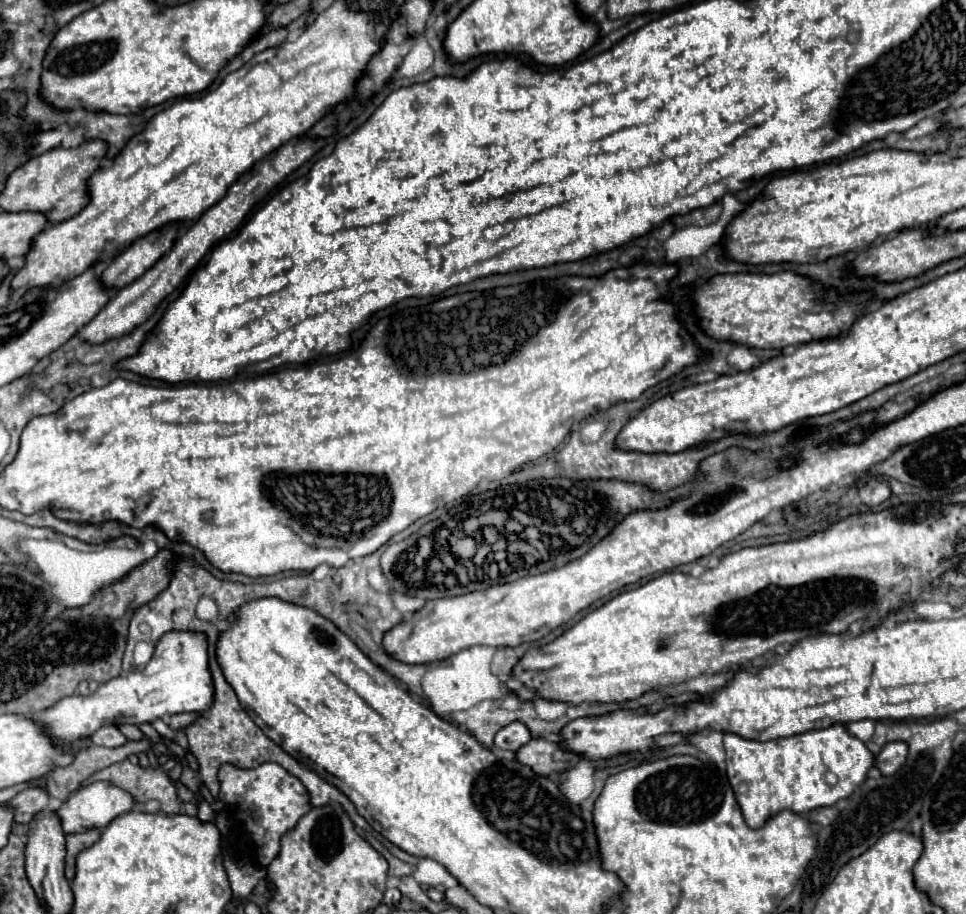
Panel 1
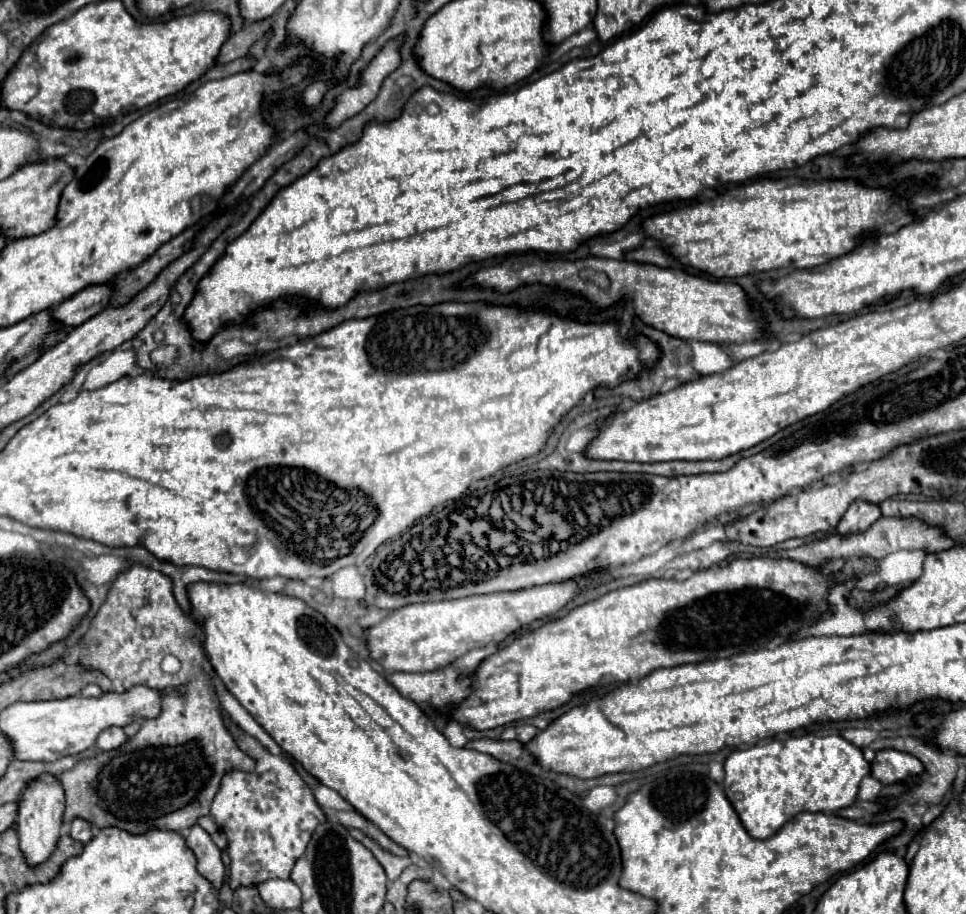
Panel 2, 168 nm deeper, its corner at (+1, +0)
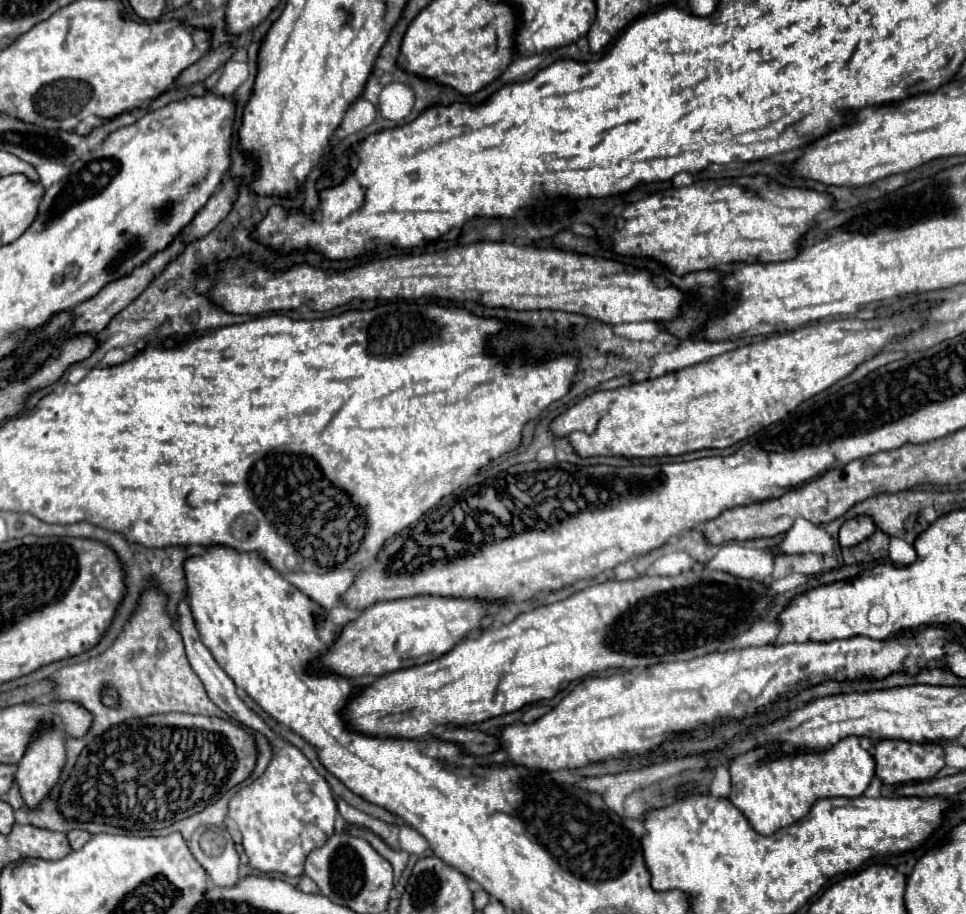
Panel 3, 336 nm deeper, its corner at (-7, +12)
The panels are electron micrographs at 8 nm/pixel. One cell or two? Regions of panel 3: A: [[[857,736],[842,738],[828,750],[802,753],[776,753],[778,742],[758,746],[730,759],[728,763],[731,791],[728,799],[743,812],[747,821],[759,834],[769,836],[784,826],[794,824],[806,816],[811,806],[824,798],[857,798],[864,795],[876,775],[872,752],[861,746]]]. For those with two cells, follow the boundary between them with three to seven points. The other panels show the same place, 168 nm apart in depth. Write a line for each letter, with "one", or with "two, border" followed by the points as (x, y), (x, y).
A: one

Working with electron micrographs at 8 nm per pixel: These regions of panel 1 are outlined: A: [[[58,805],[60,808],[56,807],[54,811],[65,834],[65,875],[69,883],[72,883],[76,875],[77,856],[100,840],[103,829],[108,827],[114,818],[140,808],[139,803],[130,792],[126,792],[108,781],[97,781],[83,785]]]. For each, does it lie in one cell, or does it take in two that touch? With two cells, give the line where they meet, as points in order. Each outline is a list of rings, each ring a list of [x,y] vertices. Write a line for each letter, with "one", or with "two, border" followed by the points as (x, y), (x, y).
A: two, border (101, 831), (91, 828), (65, 835)

